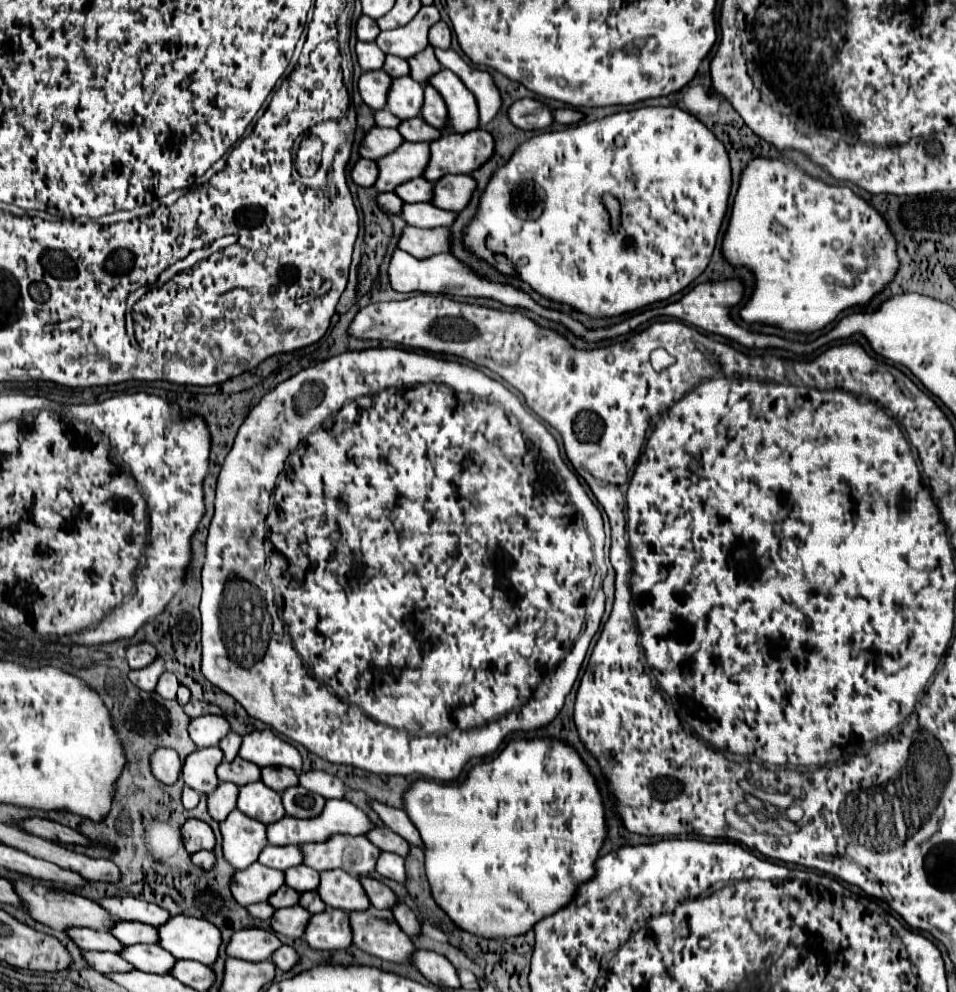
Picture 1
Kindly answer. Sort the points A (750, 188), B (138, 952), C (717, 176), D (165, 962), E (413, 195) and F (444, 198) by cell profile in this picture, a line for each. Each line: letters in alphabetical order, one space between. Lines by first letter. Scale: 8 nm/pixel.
A
B D
C
E
F

